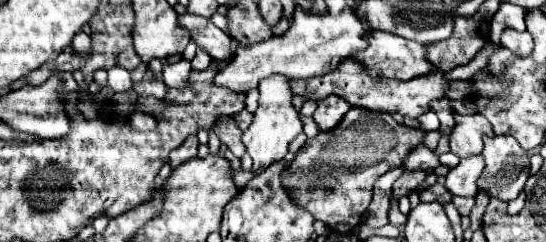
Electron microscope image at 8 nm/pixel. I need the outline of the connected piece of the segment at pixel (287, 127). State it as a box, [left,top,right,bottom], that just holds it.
[243,76,303,170]

